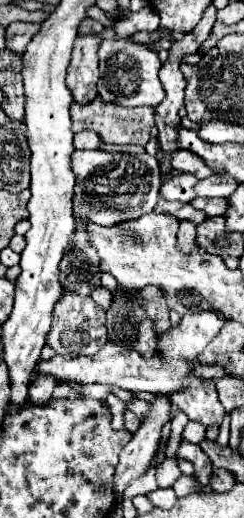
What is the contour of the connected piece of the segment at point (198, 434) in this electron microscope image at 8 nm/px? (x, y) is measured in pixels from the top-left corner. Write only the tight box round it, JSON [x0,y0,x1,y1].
[181,420,205,444]

